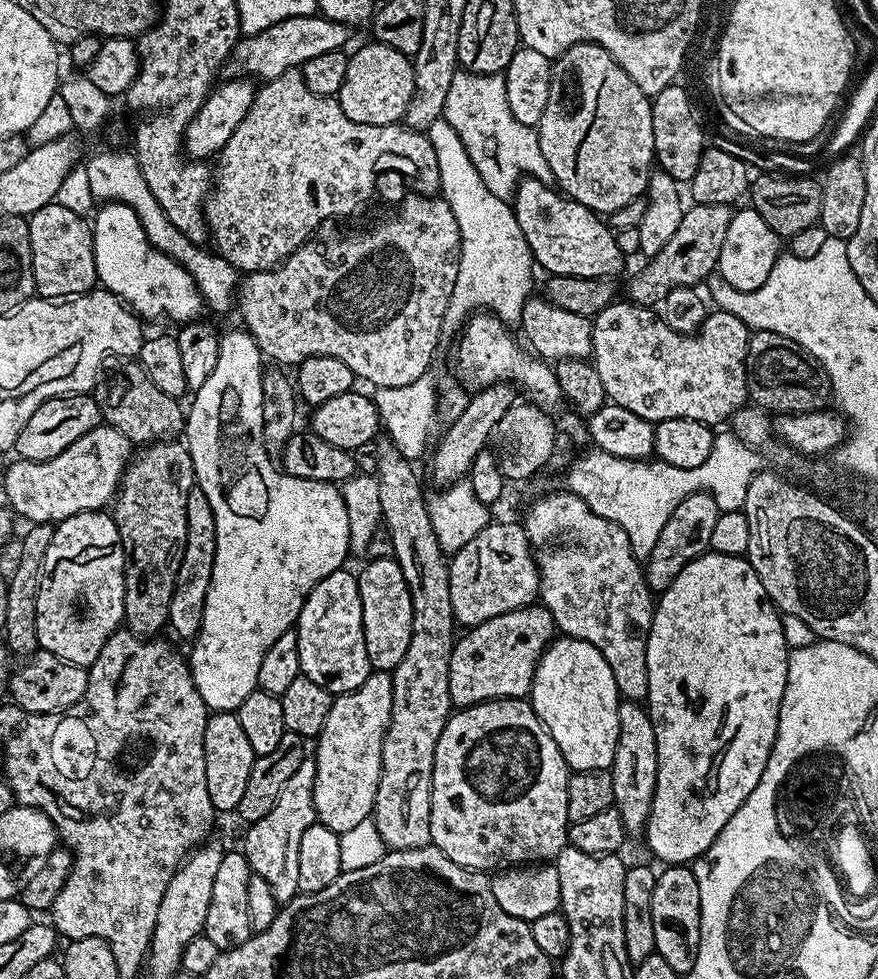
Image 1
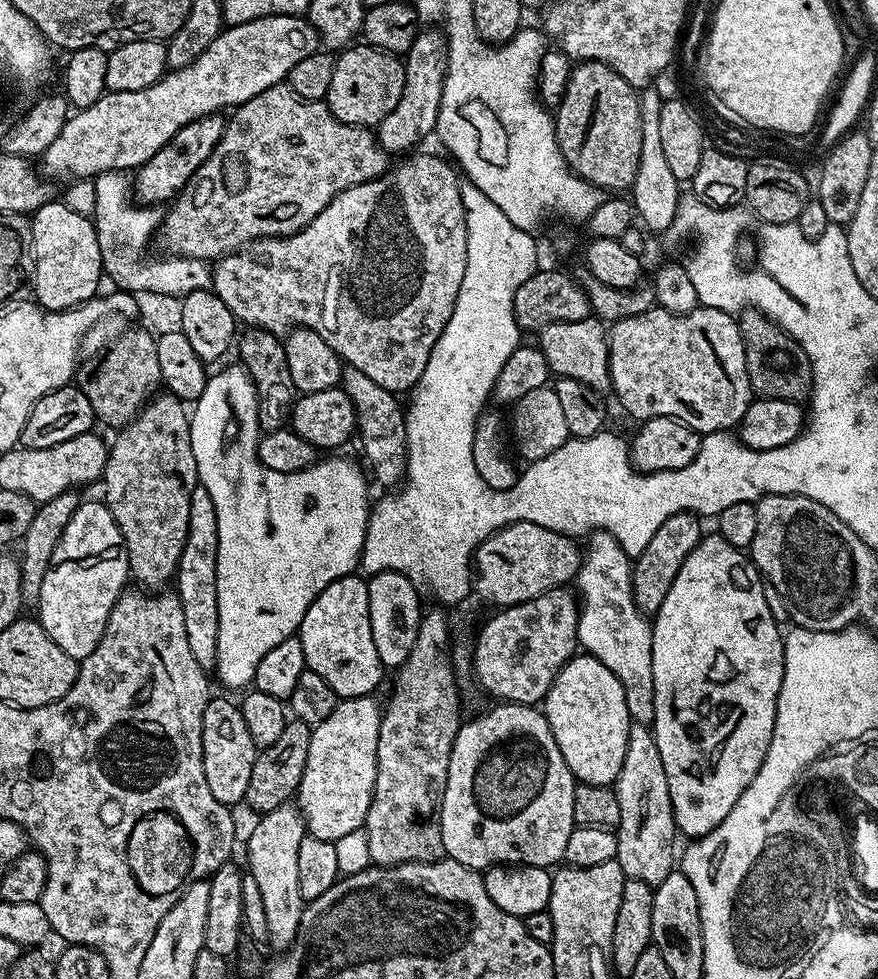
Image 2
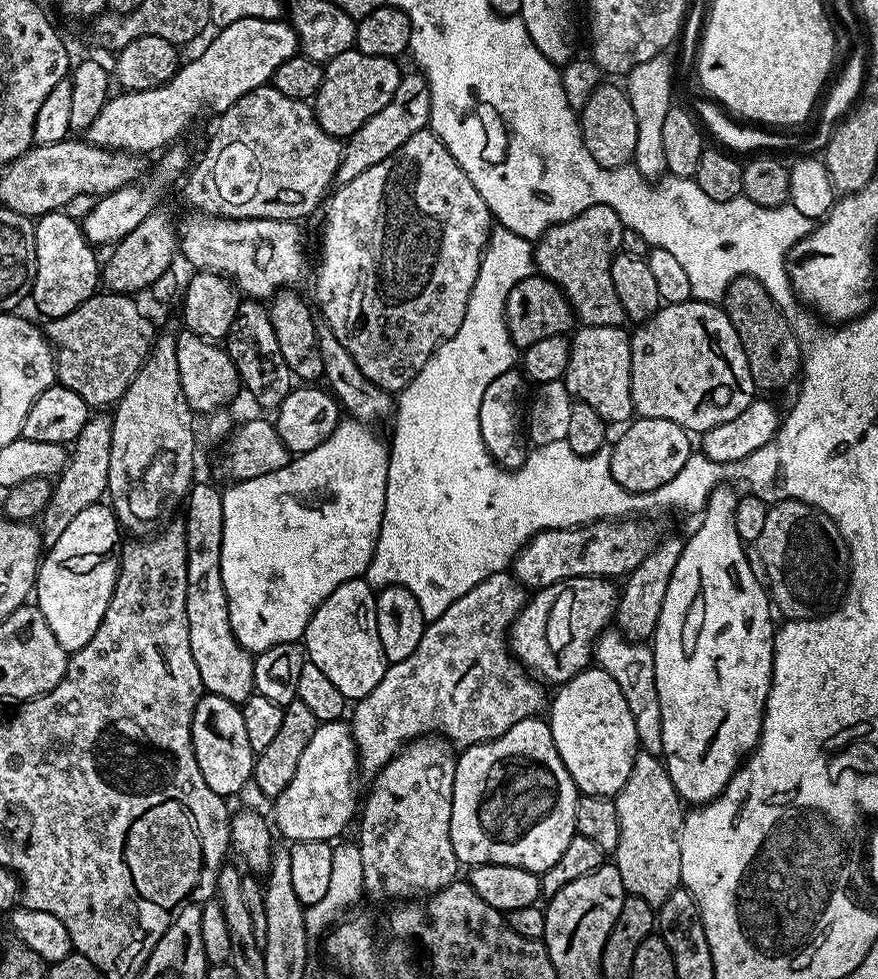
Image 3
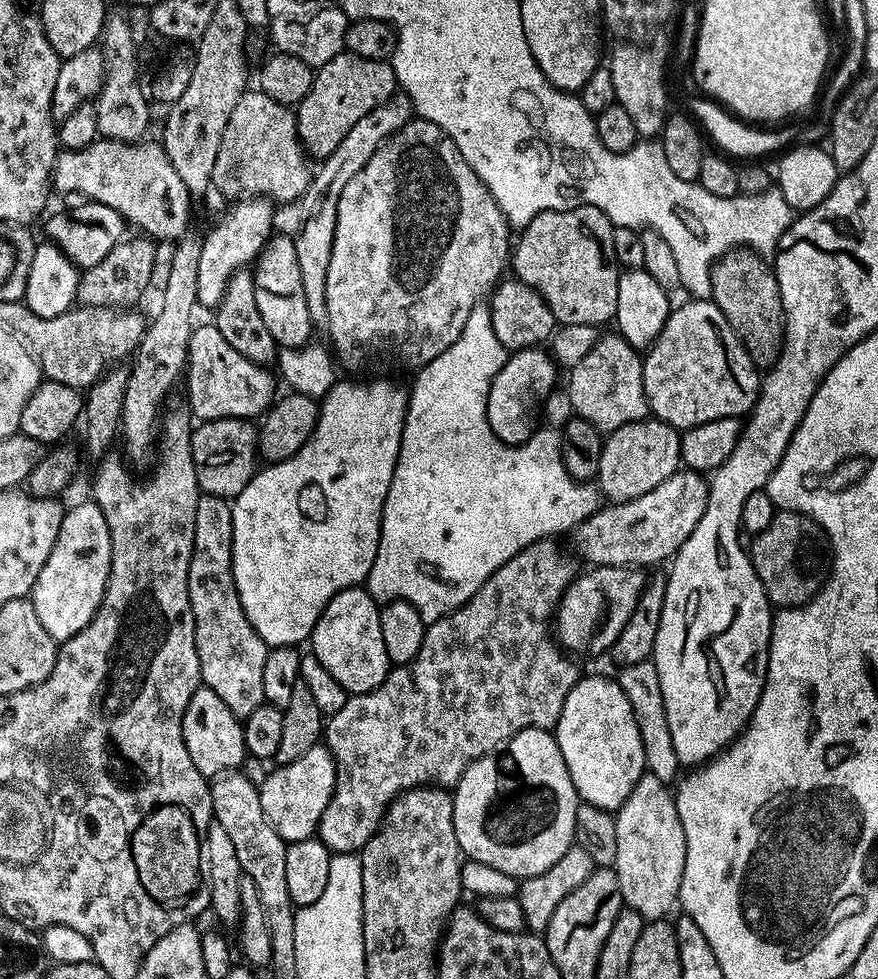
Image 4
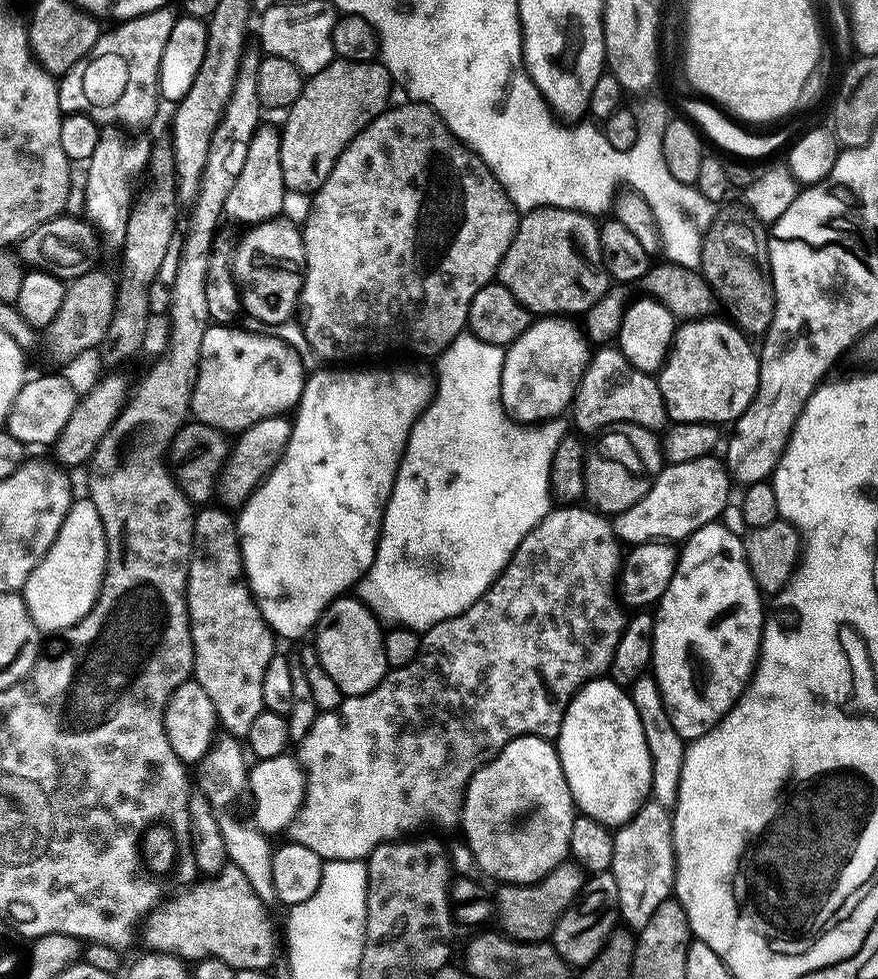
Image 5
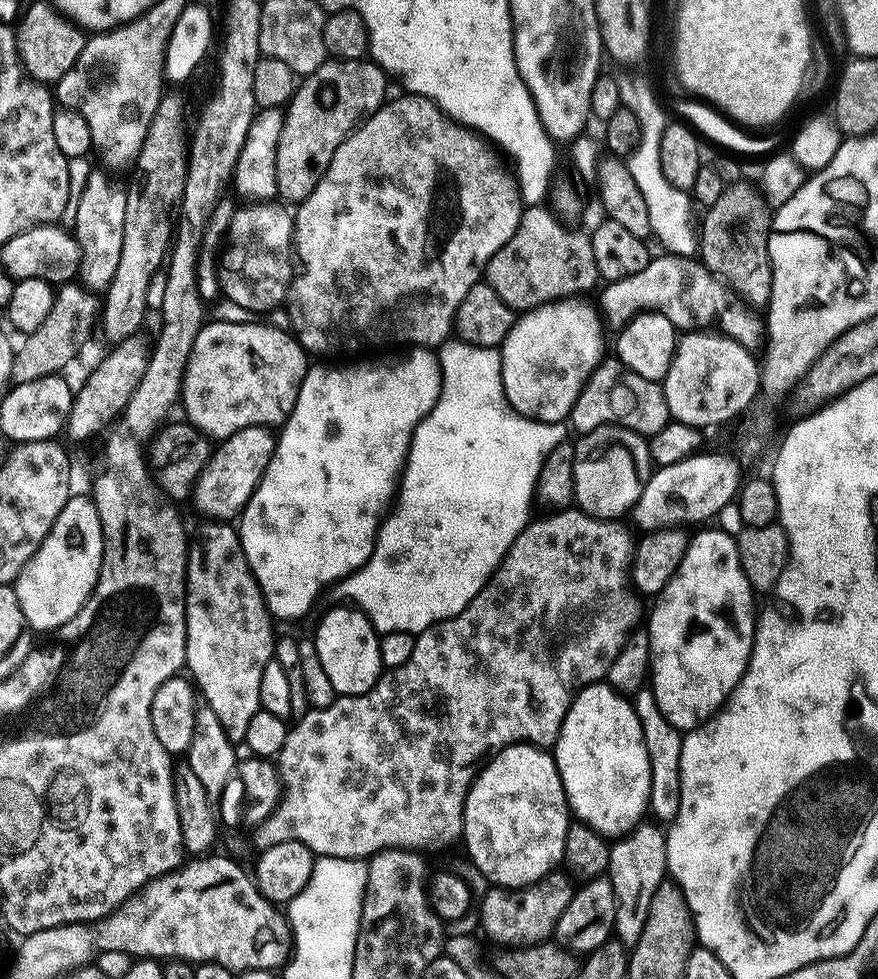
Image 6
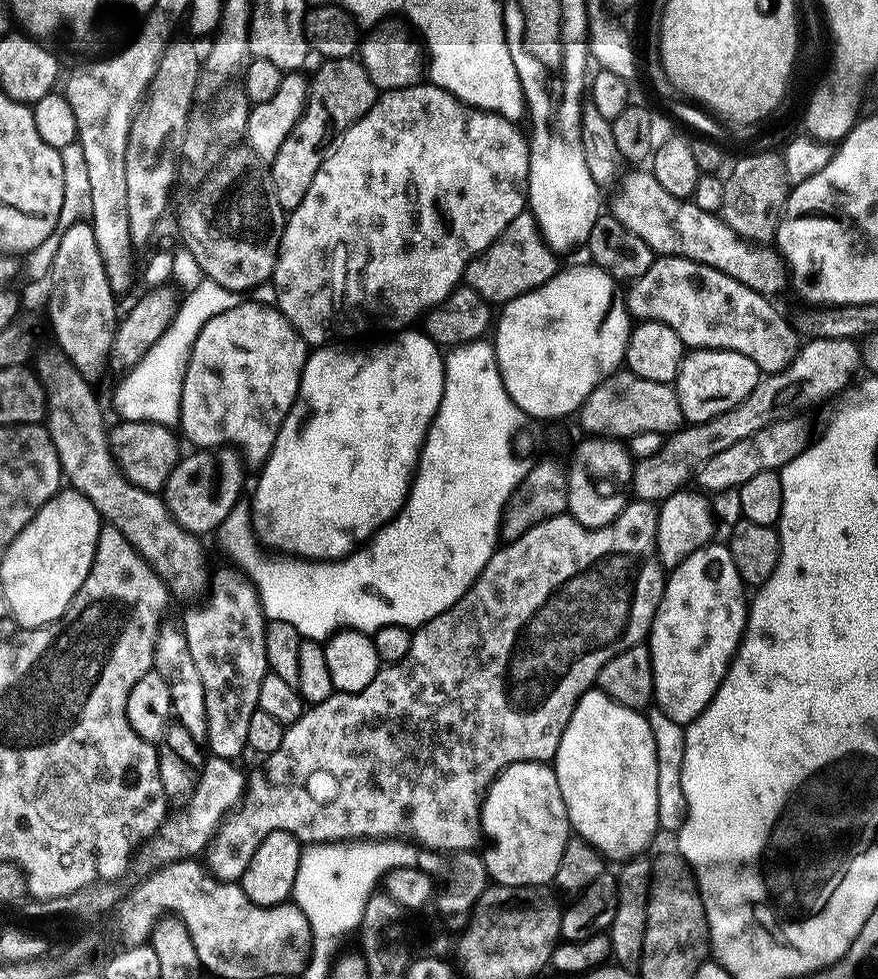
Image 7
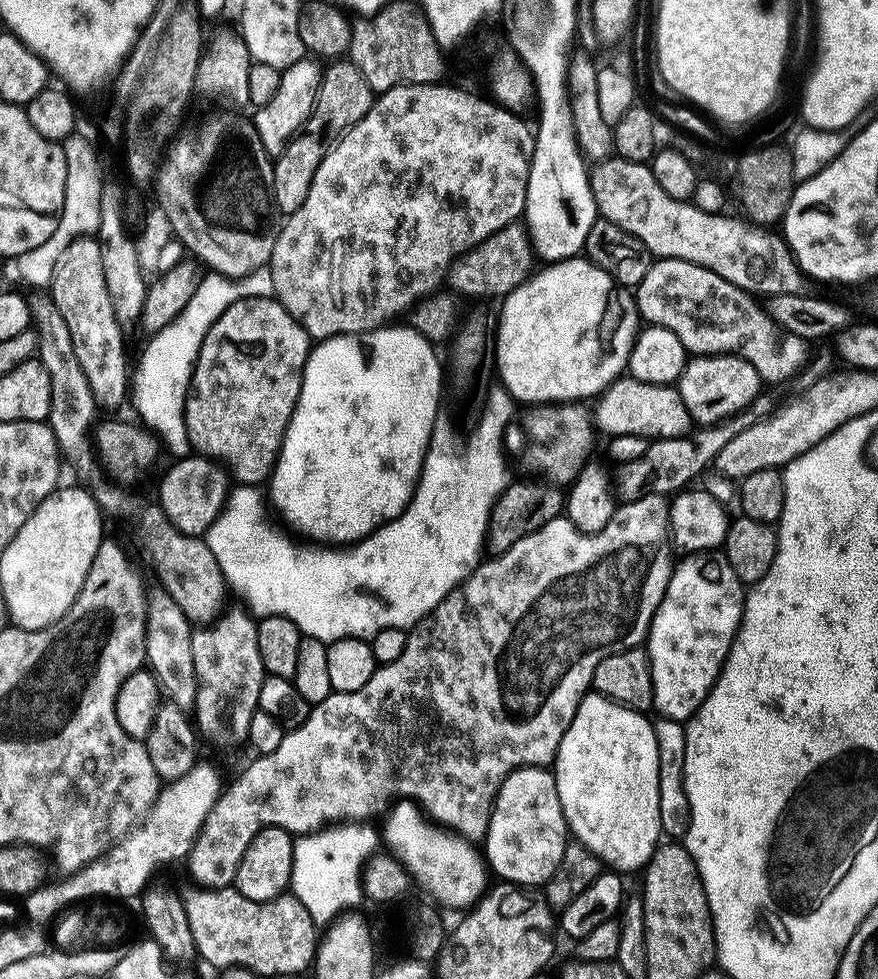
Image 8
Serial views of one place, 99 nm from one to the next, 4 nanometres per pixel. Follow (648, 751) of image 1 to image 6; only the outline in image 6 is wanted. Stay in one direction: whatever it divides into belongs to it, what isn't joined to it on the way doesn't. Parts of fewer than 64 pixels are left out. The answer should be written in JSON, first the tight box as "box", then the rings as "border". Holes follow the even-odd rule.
{"box":[608,822,668,950],"border":[[[641,822],[626,836],[619,837],[608,849],[608,880],[614,886],[616,899],[615,939],[628,950],[631,950],[642,938],[642,926],[646,926],[646,918],[650,914],[650,902],[654,898],[654,890],[666,878],[668,872],[668,855],[664,852],[666,832],[655,823]]]}

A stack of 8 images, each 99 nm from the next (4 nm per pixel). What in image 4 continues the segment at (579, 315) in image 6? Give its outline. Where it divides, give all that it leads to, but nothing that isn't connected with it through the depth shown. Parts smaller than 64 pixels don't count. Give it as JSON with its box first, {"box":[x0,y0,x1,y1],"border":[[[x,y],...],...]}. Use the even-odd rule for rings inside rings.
{"box":[486,346,558,444],"border":[[[540,346],[513,352],[505,359],[502,370],[498,370],[498,374],[492,378],[486,406],[490,430],[494,430],[503,444],[524,444],[537,431],[538,409],[557,387],[556,372],[558,373],[556,362]]]}

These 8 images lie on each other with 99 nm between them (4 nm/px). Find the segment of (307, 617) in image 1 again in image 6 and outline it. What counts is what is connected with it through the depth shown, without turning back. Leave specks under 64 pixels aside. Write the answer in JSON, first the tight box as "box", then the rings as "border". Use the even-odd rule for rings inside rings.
{"box":[314,606,382,697],"border":[[[355,606],[332,608],[320,620],[314,639],[318,659],[330,677],[337,697],[361,696],[378,682],[382,671],[380,662],[380,636],[367,616]]]}

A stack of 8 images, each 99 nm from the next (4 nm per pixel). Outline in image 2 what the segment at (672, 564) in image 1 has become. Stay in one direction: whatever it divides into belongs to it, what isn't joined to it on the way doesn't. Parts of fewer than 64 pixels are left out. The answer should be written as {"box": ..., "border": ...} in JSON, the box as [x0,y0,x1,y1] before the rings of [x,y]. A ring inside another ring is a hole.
{"box":[632,512,701,617],"border":[[[679,512],[666,518],[666,522],[662,522],[662,526],[654,530],[654,538],[646,542],[646,550],[642,550],[642,554],[635,557],[632,565],[632,597],[638,610],[645,616],[655,617],[662,602],[666,602],[666,594],[670,594],[670,586],[674,586],[678,570],[682,570],[682,562],[686,562],[686,558],[690,558],[692,551],[700,545],[700,524],[701,517],[691,512]]]}

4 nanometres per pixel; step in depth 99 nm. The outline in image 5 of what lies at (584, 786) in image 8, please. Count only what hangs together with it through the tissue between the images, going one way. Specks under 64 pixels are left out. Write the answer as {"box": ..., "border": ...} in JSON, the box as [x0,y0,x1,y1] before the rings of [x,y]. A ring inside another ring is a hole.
{"box":[558,678,652,826],"border":[[[610,678],[589,680],[576,691],[576,697],[564,709],[558,751],[573,805],[583,815],[609,826],[619,826],[625,824],[649,799],[652,767],[650,750],[646,750],[646,734],[642,734],[642,722],[638,718],[638,710],[634,710],[631,695]]]}

